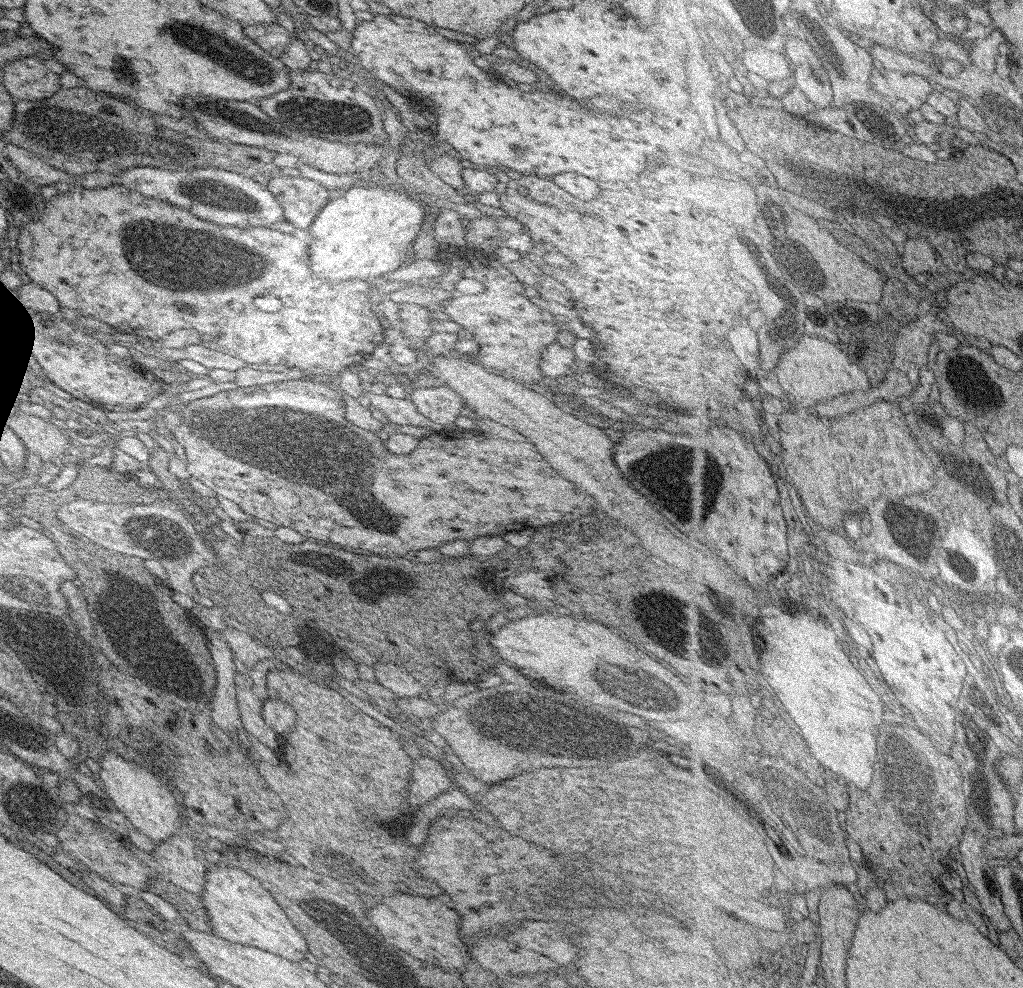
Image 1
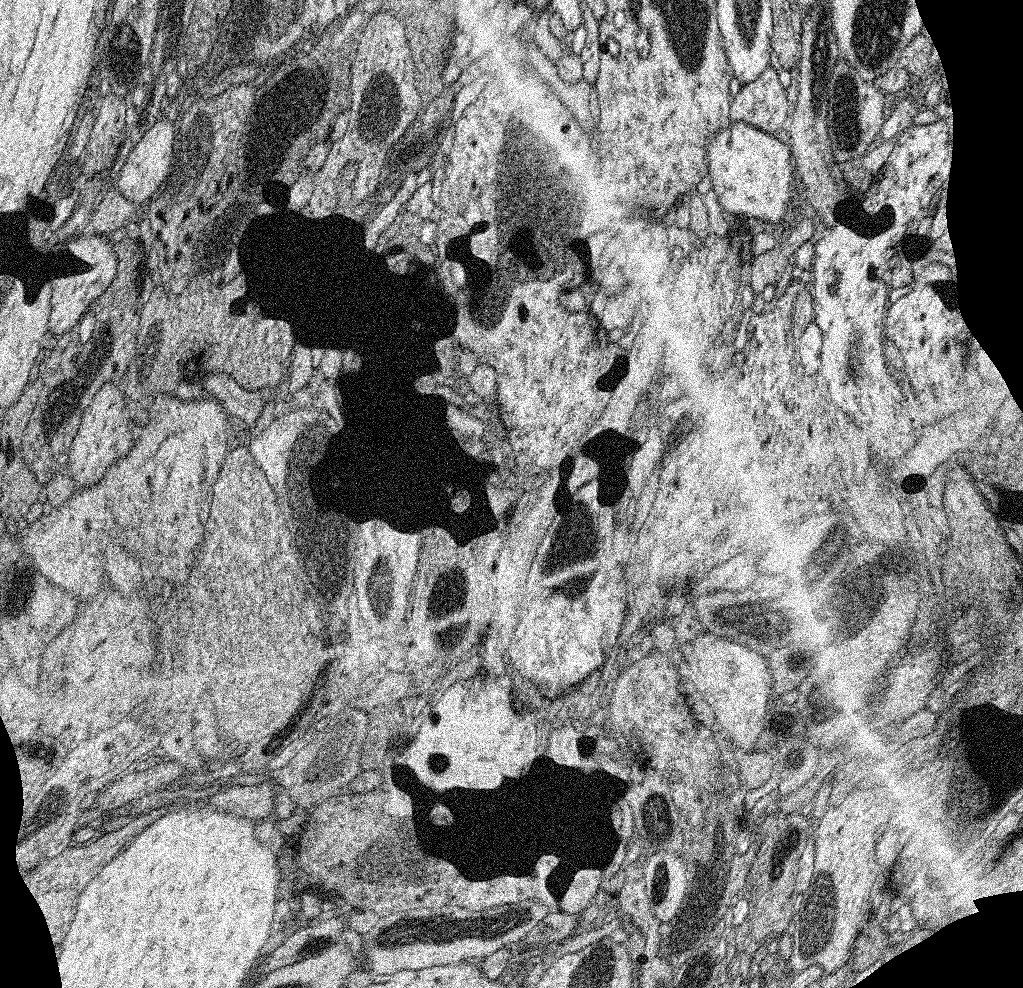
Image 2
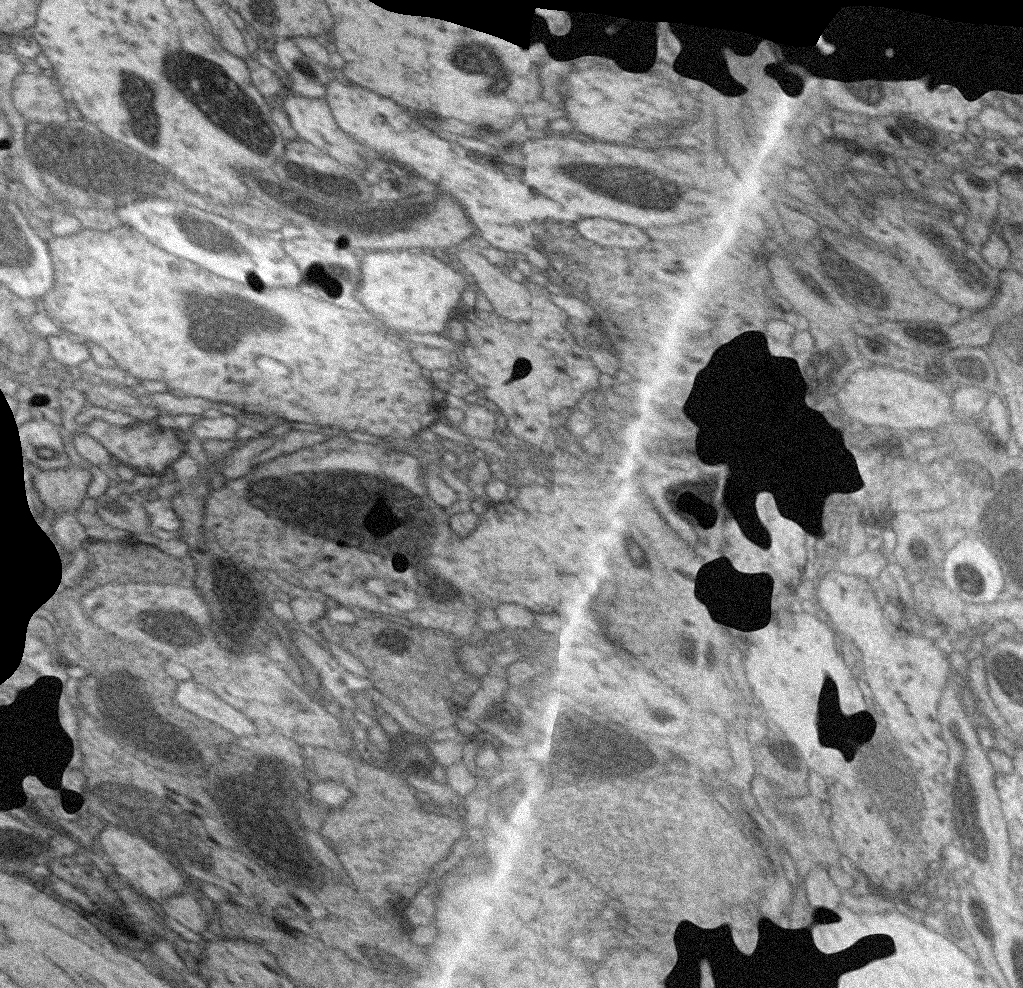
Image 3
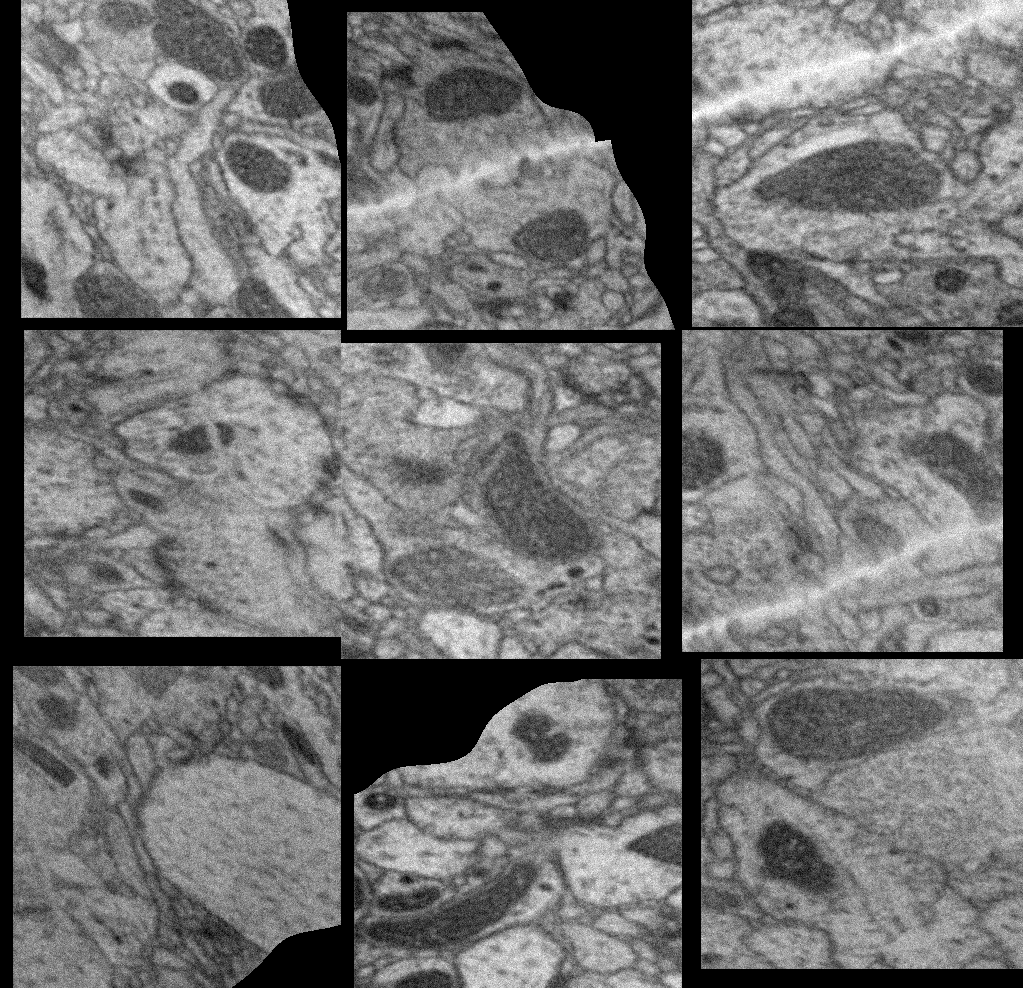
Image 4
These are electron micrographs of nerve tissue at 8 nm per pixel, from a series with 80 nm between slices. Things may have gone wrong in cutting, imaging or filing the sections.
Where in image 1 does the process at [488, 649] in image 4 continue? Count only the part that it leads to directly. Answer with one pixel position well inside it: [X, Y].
[143, 799]

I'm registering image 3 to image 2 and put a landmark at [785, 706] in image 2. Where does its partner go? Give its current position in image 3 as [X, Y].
[925, 363]

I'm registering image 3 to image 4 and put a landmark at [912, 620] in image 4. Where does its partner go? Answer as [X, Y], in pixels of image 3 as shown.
[844, 354]

